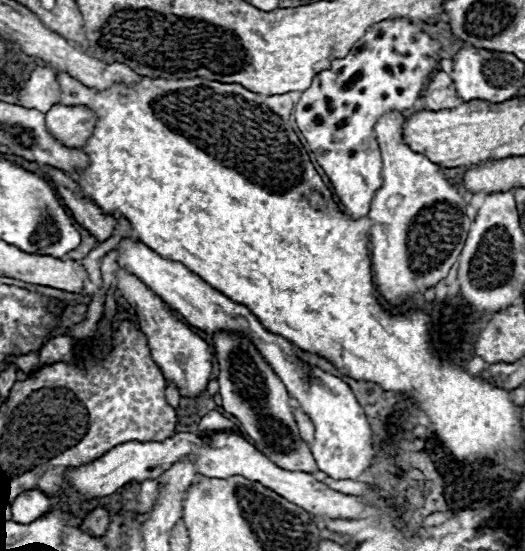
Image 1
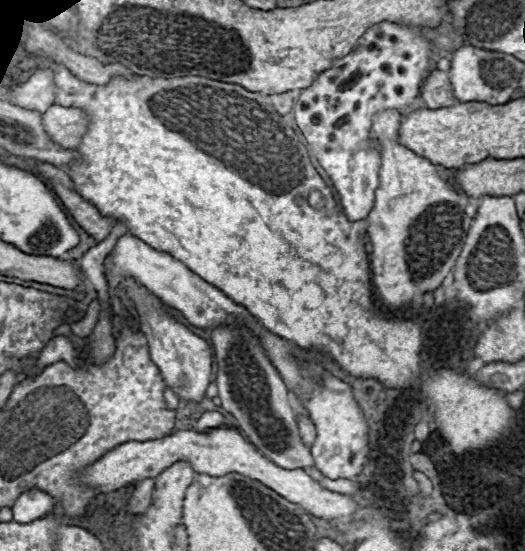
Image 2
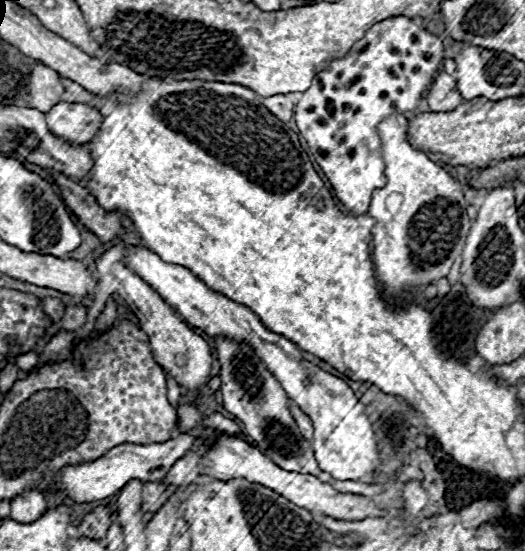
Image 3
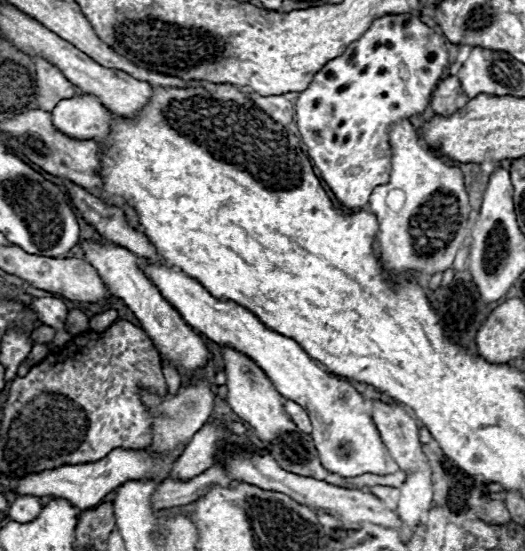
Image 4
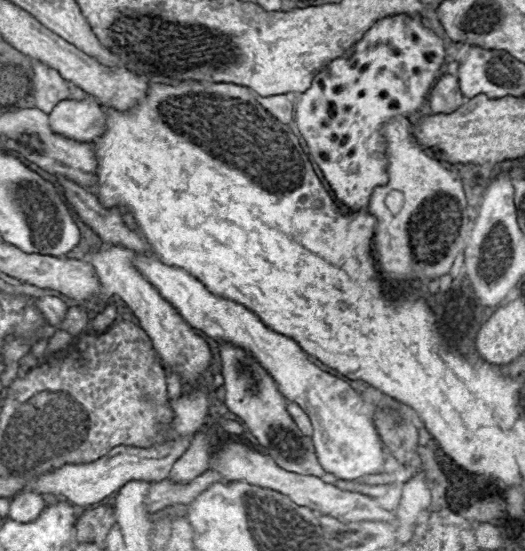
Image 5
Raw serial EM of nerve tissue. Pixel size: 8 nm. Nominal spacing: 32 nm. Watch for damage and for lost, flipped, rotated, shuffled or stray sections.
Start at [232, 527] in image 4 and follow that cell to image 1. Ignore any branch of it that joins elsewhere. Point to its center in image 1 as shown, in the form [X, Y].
[249, 547]

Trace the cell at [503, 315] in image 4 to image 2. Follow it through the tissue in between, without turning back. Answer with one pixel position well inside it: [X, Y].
[510, 339]

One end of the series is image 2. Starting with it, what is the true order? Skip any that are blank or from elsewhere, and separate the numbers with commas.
2, 1, 3, 5, 4

